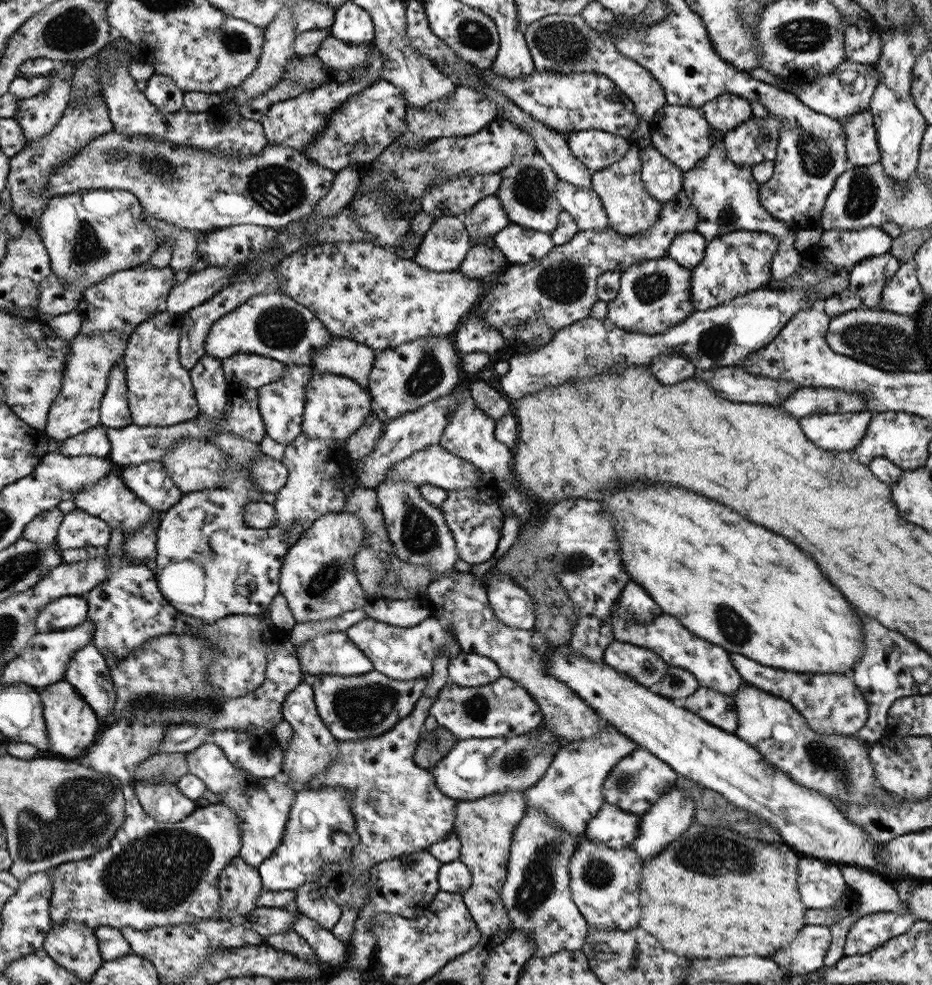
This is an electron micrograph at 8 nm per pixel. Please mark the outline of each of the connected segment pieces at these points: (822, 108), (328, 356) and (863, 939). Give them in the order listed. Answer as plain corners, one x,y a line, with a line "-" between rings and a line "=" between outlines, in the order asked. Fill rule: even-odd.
845,60
836,70
816,76
809,82
796,85
794,94
814,112
819,112
840,122
847,116
856,114
859,110
869,108
878,82
880,82
880,73
875,65
=
337,337
316,354
312,368
320,373
350,377
368,390
369,375
374,369
376,350
354,339
=
875,912
859,918
849,928
843,956
864,955
875,951
887,940
904,934
915,921
915,917
908,912

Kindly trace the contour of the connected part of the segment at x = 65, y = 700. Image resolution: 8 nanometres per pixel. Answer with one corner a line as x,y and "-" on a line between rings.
66,679
59,683
51,684
39,691
43,701
43,716
46,718
48,740
53,754
60,754
66,758
82,758
95,746
96,732
100,728
98,714
92,712
92,708
83,699
83,695
75,685

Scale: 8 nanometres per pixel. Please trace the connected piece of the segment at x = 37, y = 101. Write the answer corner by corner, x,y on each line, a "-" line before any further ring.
59,62
48,75
51,87
44,94
20,99
13,119
18,120
26,132
27,142
46,136
62,118
71,100
71,78
75,67
70,62

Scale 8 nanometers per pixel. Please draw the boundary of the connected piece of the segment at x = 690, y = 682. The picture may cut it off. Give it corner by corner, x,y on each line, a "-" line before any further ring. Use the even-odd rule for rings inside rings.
669,665
664,678
653,689
660,695
677,701
690,696
698,687
699,682
691,672

